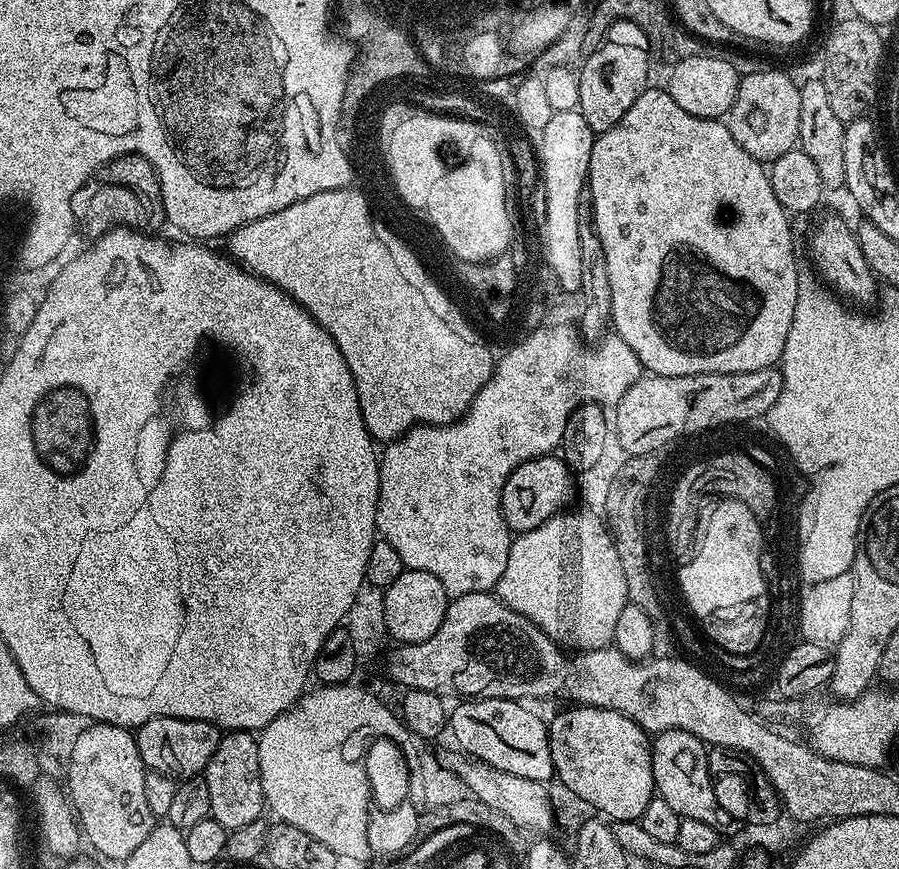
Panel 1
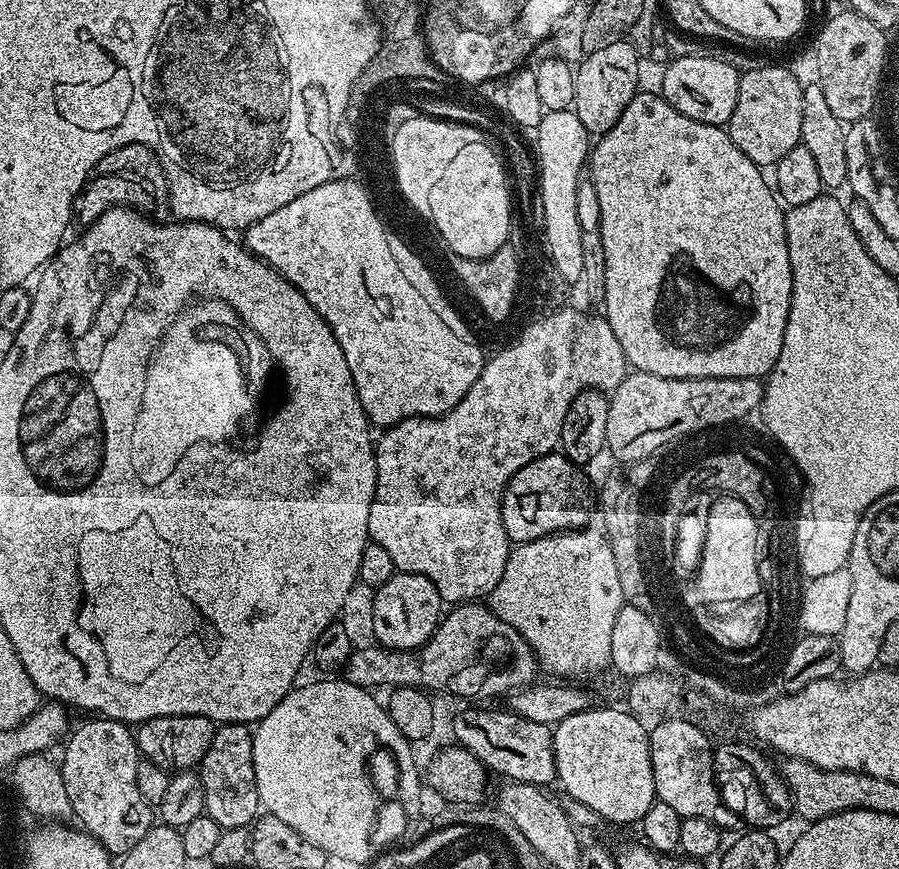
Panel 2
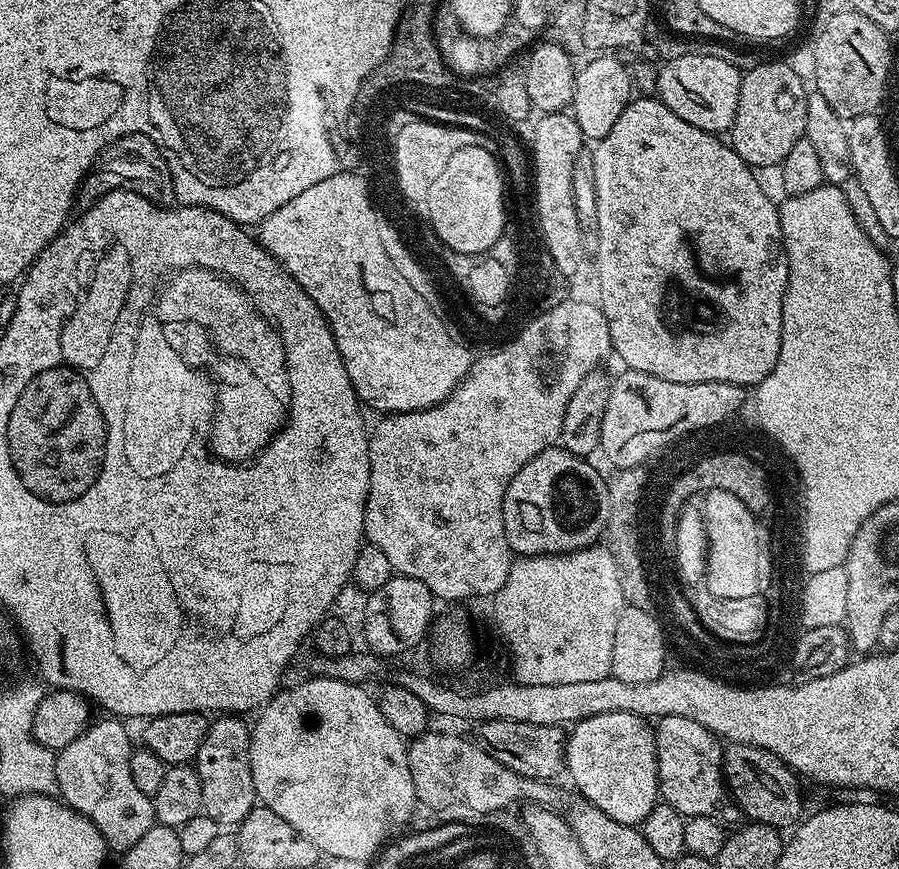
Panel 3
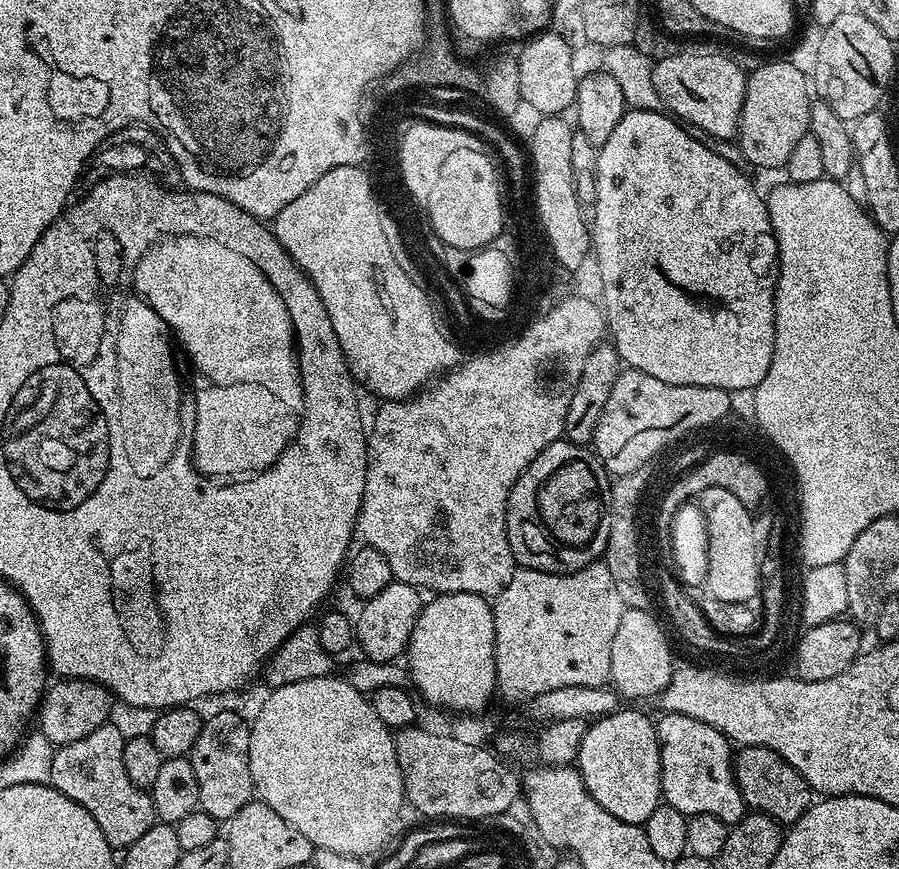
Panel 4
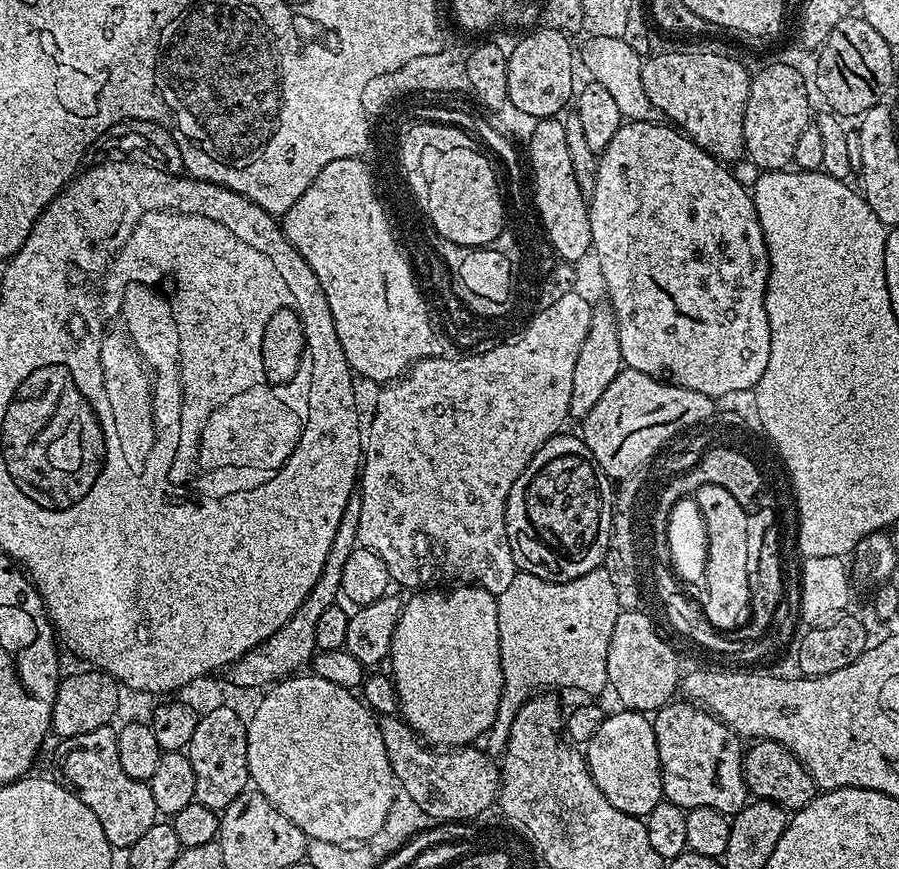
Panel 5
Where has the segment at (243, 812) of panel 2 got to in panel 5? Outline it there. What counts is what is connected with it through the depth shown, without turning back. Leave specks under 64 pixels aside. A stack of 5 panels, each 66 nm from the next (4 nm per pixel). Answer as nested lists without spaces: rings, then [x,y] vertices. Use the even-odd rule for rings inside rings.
[[[213,710],[197,719],[194,738],[190,738],[186,754],[194,766],[195,803],[223,810],[246,791],[248,775],[248,725],[231,710]]]

